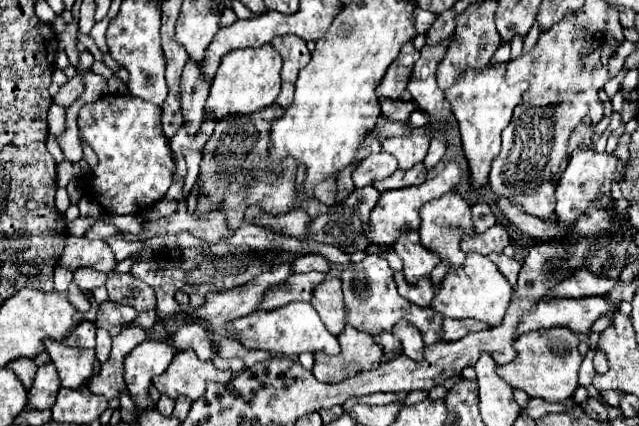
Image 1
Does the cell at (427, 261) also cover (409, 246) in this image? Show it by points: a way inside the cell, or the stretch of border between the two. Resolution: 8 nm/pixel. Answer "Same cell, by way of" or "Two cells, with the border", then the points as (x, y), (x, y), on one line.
Same cell, by way of (427, 260)

